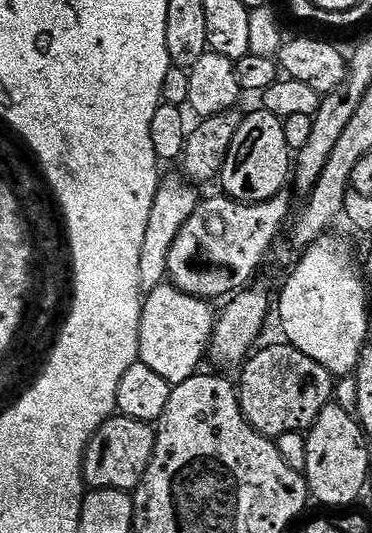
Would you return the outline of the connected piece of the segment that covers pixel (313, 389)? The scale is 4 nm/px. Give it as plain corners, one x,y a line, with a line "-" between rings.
261,345
243,363
240,386
238,382
238,401
244,418
259,434
265,434
273,440
279,439
279,434
307,431
333,401
333,374
298,347
283,345

